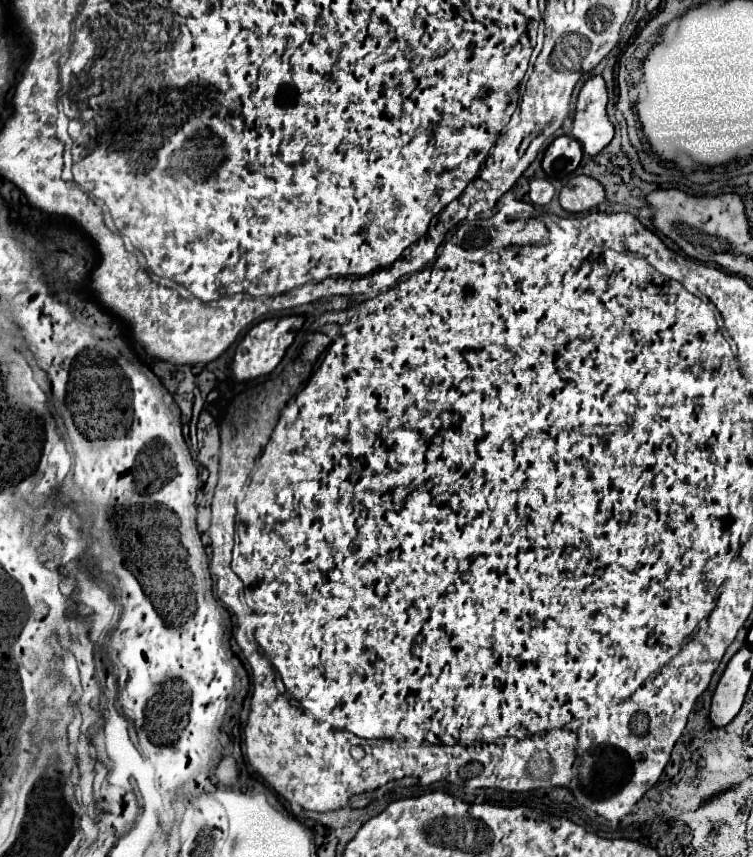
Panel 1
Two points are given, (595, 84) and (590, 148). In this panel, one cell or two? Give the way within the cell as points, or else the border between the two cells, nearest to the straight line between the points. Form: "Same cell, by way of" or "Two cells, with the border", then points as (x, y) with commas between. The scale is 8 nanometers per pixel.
Same cell, by way of (599, 103)

